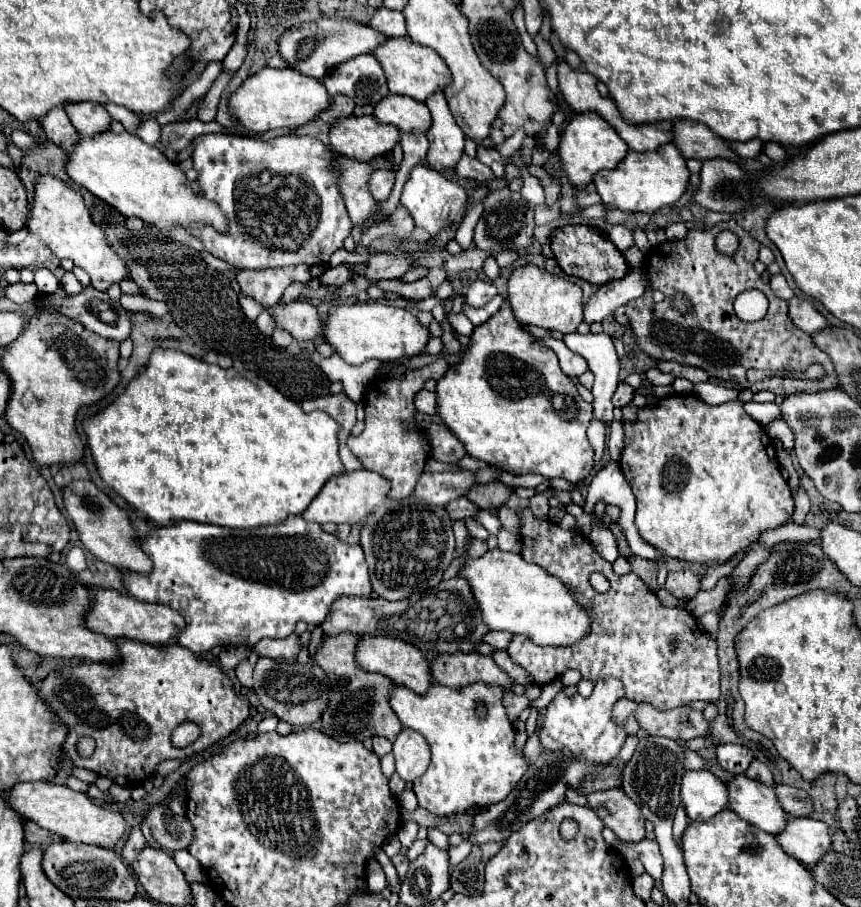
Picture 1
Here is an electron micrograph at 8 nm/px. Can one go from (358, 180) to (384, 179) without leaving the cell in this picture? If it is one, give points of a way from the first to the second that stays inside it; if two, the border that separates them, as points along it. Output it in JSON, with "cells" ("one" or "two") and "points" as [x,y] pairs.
{"cells":"two","points":[[375,171],[371,175],[371,178],[369,179],[369,189],[372,193],[373,199],[376,199],[381,203]]}

